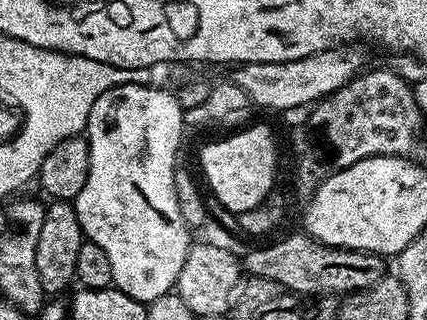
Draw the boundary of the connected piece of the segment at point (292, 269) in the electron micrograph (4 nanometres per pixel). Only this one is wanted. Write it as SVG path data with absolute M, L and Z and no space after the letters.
M300 234L301 236L285 236L282 238L282 240L274 239L272 242L274 244L269 244L266 246L266 248L253 248L250 250L249 253L246 254L246 256L243 256L243 268L246 273L248 273L249 276L258 276L259 278L271 278L271 282L279 282L281 284L282 289L288 290L289 288L293 292L321 292L317 294L337 294L333 292L341 292L340 294L348 294L350 292L358 292L359 290L363 290L364 288L370 288L371 286L375 286L375 282L379 282L385 275L387 274L387 268L385 268L386 261L382 259L382 257L376 256L374 252L360 252L359 250L351 250L350 248L332 248L331 246L327 244L321 244L318 240L314 240L312 236L308 234Z

